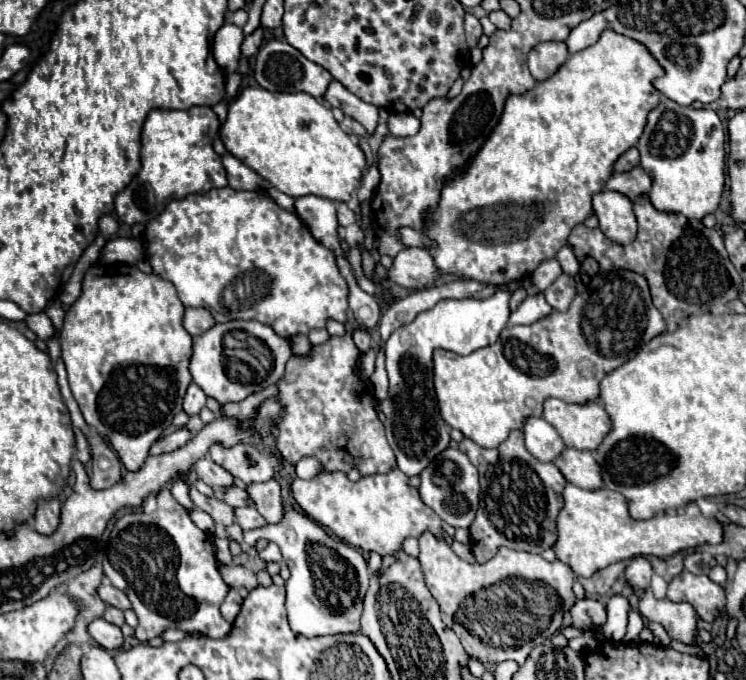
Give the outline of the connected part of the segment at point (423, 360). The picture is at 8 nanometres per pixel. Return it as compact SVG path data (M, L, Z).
M497 291L489 299L443 299L439 301L433 309L421 311L409 325L403 325L391 333L391 337L385 343L385 369L389 375L389 395L387 399L381 401L381 411L385 413L385 431L387 431L387 441L397 457L397 467L405 475L419 475L443 449L449 447L449 425L443 421L439 407L437 407L437 397L433 389L433 351L435 349L445 349L453 351L457 355L469 355L475 349L487 347L497 341L499 333L507 327L509 319L509 293L507 291Z

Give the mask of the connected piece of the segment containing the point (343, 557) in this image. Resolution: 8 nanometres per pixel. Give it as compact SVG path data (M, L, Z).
M285 505L285 517L281 523L245 531L243 535L245 543L251 547L255 547L257 539L267 539L279 545L283 561L291 571L291 577L285 581L285 609L295 633L303 637L359 633L363 597L369 587L369 567L357 549L343 541L337 543L321 525L301 511L295 511L291 505Z

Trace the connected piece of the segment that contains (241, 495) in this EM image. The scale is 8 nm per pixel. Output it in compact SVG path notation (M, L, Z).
M233 487L233 489L217 489L217 491L215 491L215 497L227 501L227 505L231 505L231 507L253 505L249 493L243 491L243 489L239 489L239 487Z

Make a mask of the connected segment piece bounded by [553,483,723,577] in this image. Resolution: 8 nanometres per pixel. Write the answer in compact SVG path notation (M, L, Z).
M567 483L563 499L565 507L557 517L559 539L553 549L557 559L567 563L581 577L591 577L595 571L631 557L663 559L683 549L695 549L703 543L717 545L723 541L723 521L703 515L695 503L689 503L673 517L655 515L647 521L637 521L627 511L627 499L611 489L585 491Z

